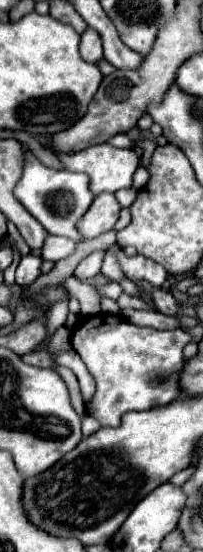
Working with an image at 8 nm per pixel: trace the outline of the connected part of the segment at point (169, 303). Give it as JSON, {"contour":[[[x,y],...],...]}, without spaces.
{"contour":[[[154,289],[152,291],[152,301],[154,301],[156,311],[160,311],[164,315],[176,315],[178,309],[180,309],[176,299],[166,289]]]}

